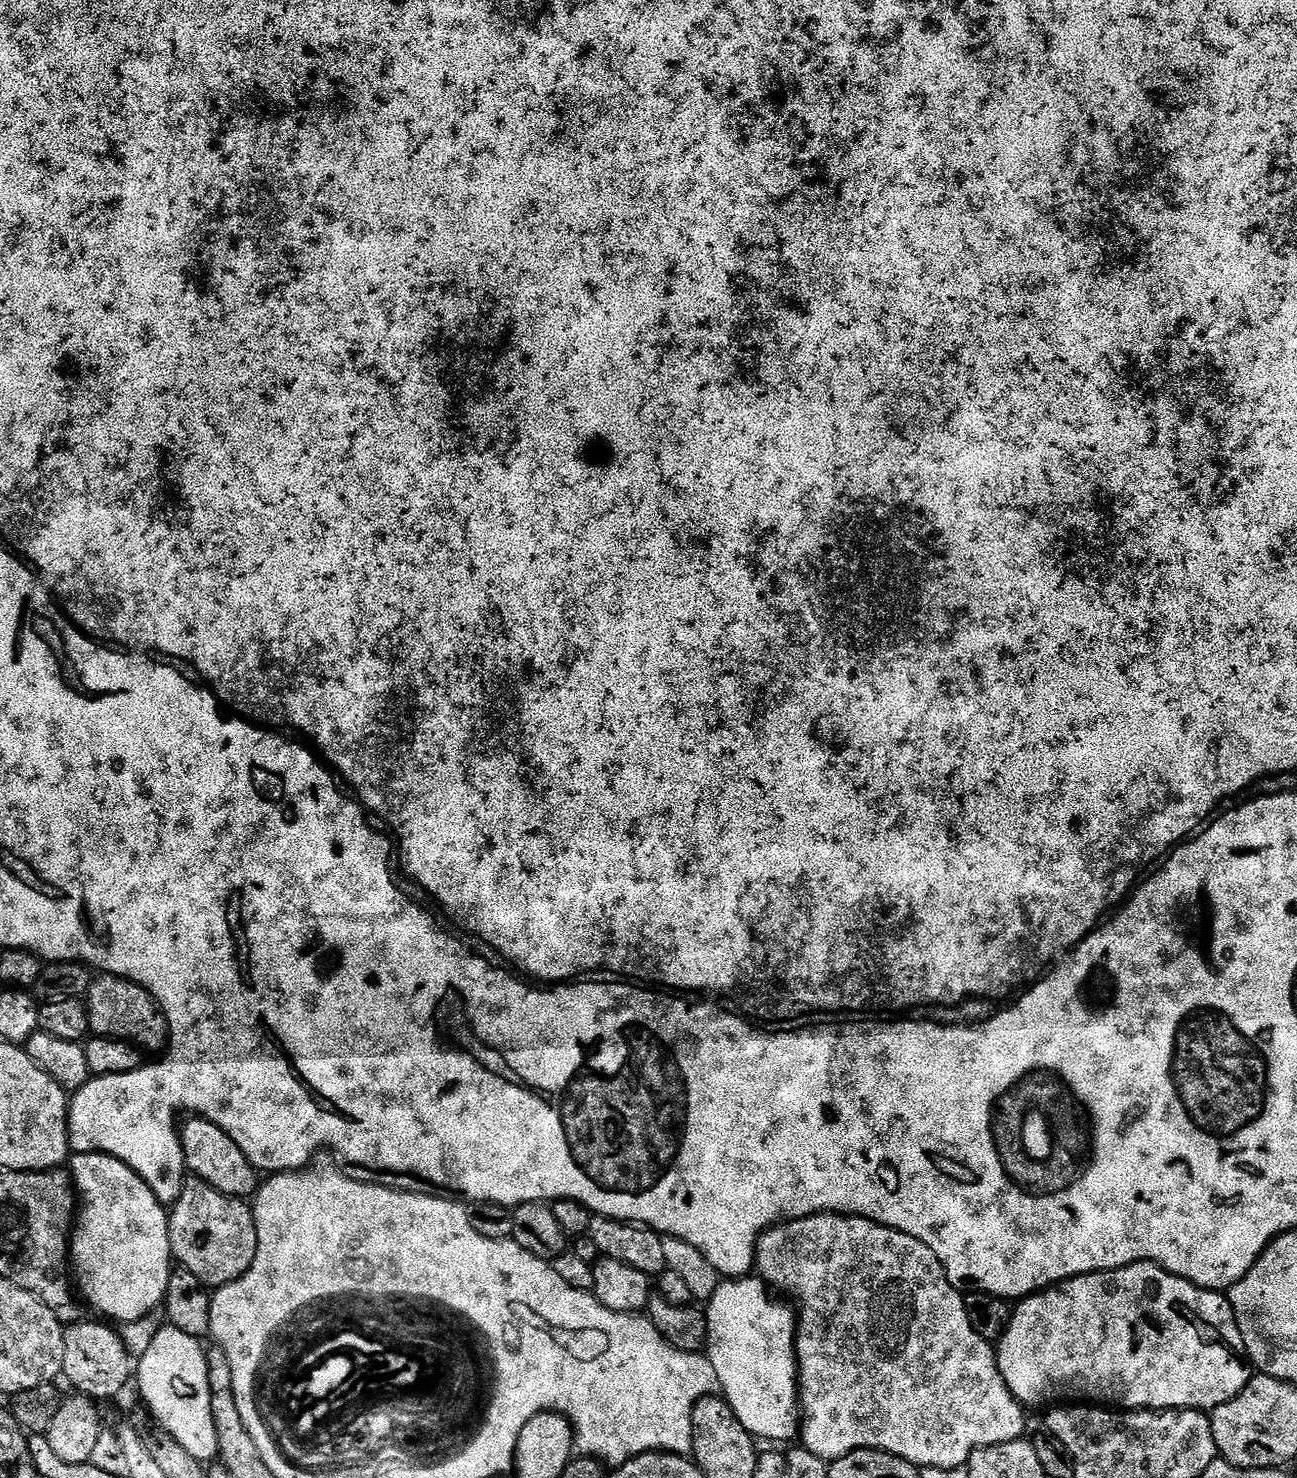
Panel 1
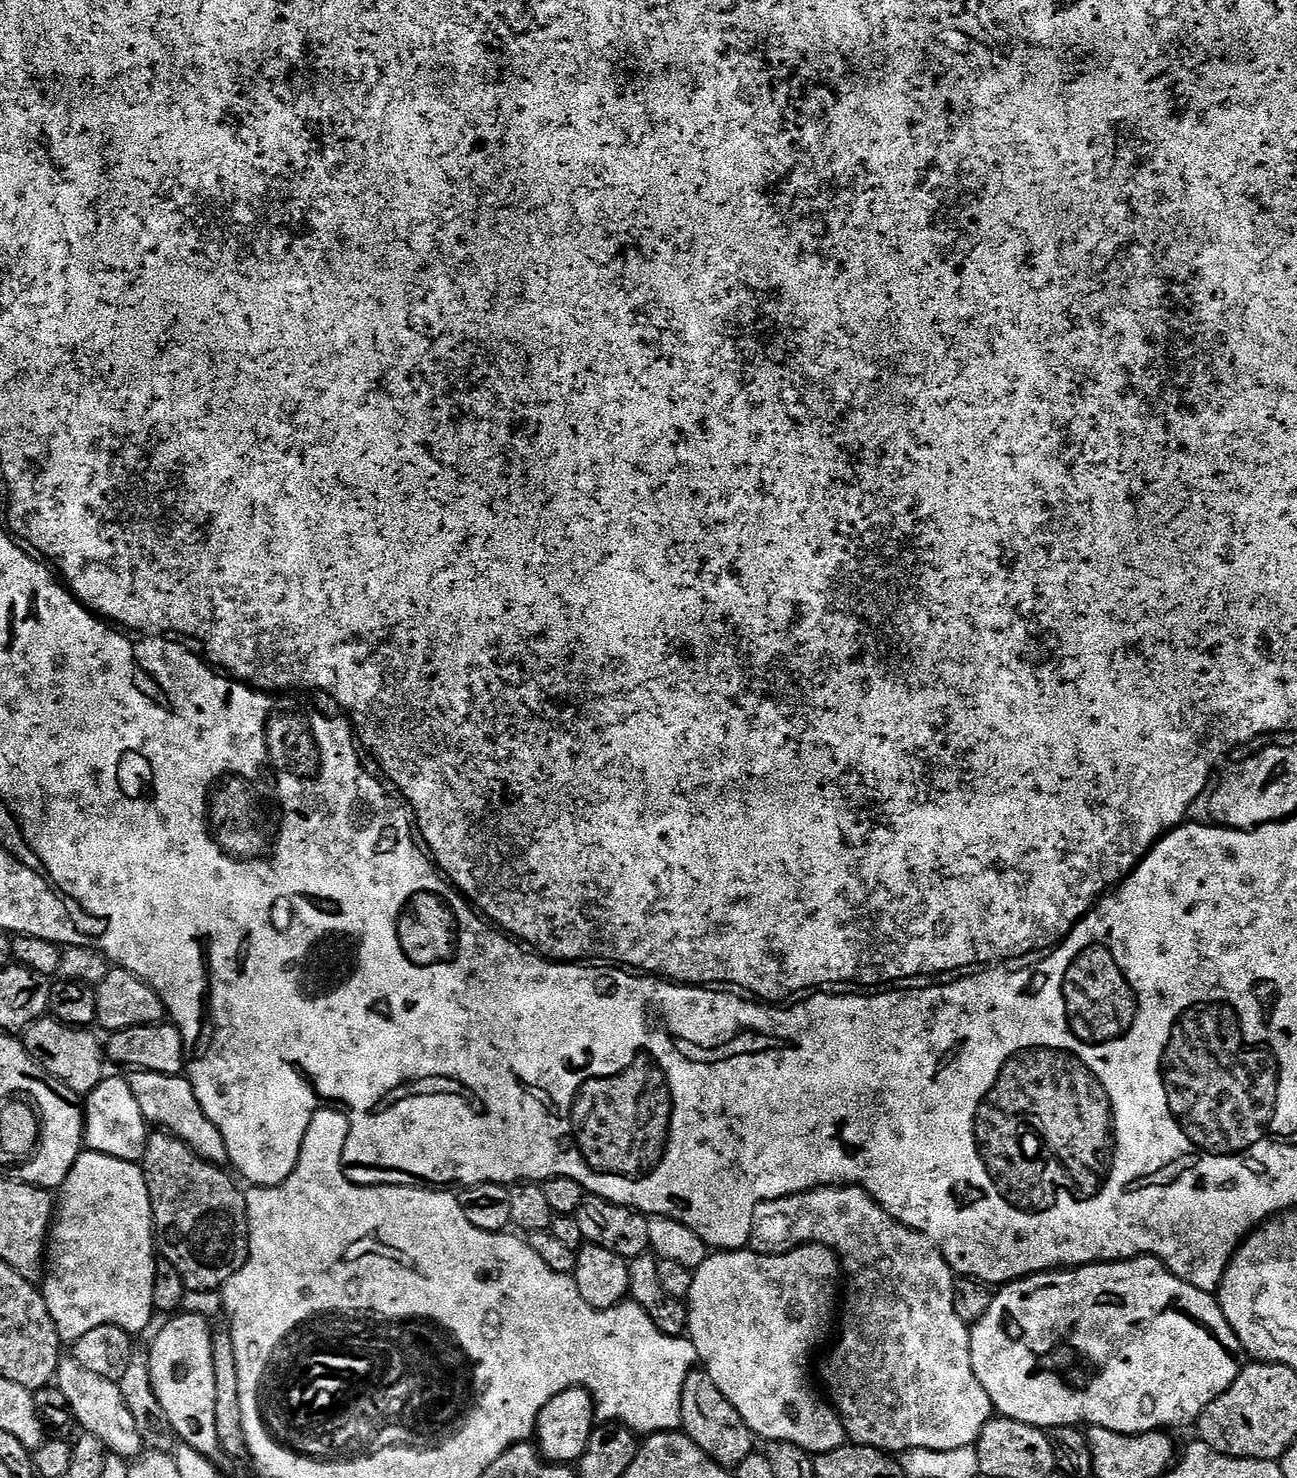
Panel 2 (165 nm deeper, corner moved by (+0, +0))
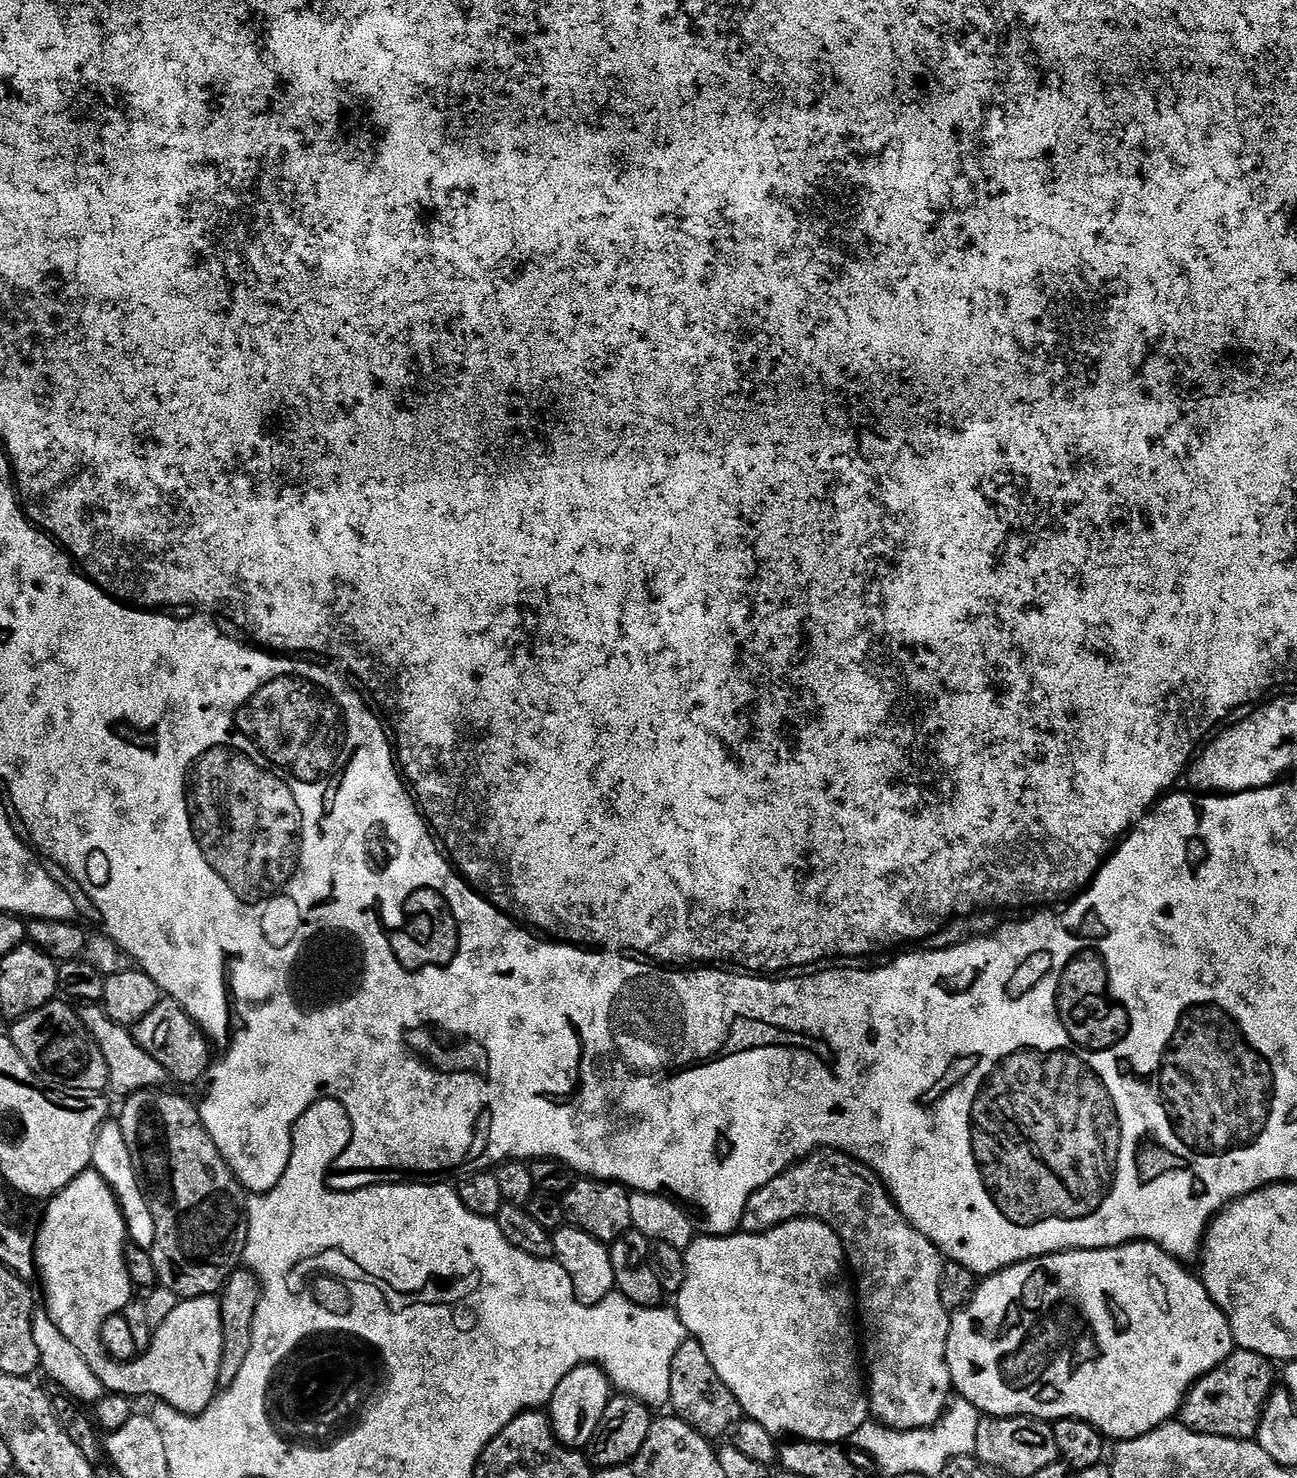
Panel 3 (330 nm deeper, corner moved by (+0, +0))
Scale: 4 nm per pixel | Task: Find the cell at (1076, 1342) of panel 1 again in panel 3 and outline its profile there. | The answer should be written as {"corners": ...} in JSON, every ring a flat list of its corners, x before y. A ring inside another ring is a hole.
{"corners":[[1133,1242,1131,1244,1119,1244,1117,1248,1078,1248,1067,1252,1054,1252,1051,1256,1039,1256,1036,1260,1023,1260,1021,1264,1003,1268,995,1276,981,1279,971,1302,965,1308,961,1308,960,1311,951,1313,952,1325,950,1326,950,1334,946,1342,946,1362,950,1366,950,1378,952,1379,955,1395,961,1400,969,1400,979,1412,989,1416,1033,1416,1036,1420,1047,1420,1049,1422,1074,1418,1082,1422,1090,1422,1090,1426,1097,1428,1105,1438,1112,1439,1113,1436,1113,1441,1116,1442,1133,1440,1150,1430,1154,1430,1158,1426,1169,1423,1179,1413,1180,1407,1184,1404,1184,1398,1187,1396,1188,1391,1192,1389,1192,1385,1196,1381,1201,1380,1207,1372,1212,1372,1216,1369,1234,1350,1234,1341,1232,1331,1228,1325,1228,1316,1210,1298,1210,1294,1204,1289,1204,1281,1200,1279,1199,1275,1192,1273,1191,1276,1184,1268,1187,1267,1181,1261,1168,1252,1163,1252,1156,1244]]}

